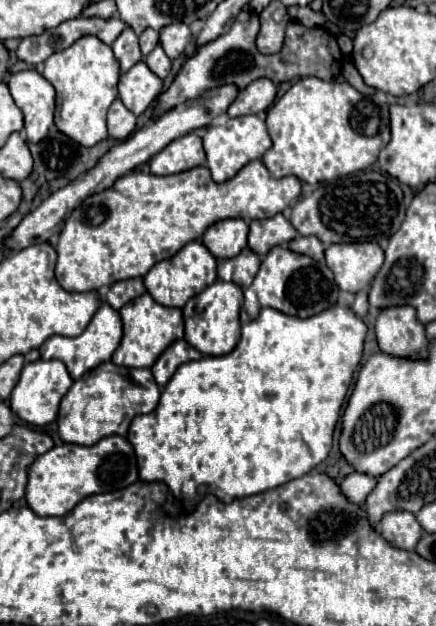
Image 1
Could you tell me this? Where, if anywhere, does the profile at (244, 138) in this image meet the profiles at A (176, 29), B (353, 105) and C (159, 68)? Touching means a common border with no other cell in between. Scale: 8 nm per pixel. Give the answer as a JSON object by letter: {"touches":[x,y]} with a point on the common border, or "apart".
{"A":"apart","B":{"touches":[269,137]},"C":"apart"}

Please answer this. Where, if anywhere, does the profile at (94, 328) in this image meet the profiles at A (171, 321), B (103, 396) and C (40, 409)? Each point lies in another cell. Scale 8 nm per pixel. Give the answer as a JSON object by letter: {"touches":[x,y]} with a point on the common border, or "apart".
{"A":{"touches":[121,336]},"B":{"touches":[92,369]},"C":{"touches":[63,363]}}

